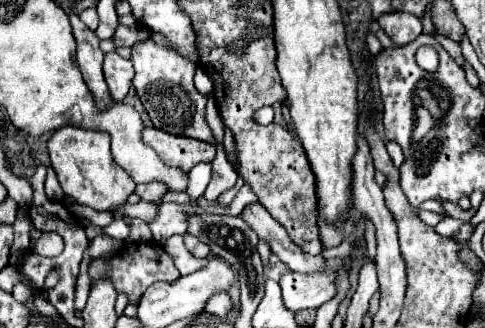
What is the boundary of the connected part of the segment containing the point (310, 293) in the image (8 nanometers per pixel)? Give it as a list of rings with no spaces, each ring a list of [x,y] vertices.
[[[353,254],[347,258],[331,258],[323,272],[315,272],[315,276],[303,276],[301,272],[287,272],[281,278],[283,302],[291,312],[299,312],[305,308],[319,308],[335,296],[335,272],[349,266]]]

